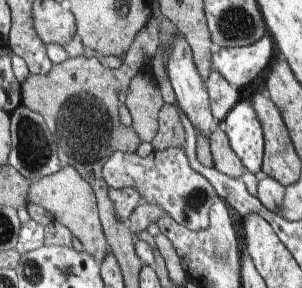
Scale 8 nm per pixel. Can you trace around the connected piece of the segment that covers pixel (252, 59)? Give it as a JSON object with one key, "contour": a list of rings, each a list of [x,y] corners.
{"contour":[[[268,31],[256,44],[221,48],[212,57],[212,70],[219,71],[236,88],[252,83],[276,54],[275,43]]]}

